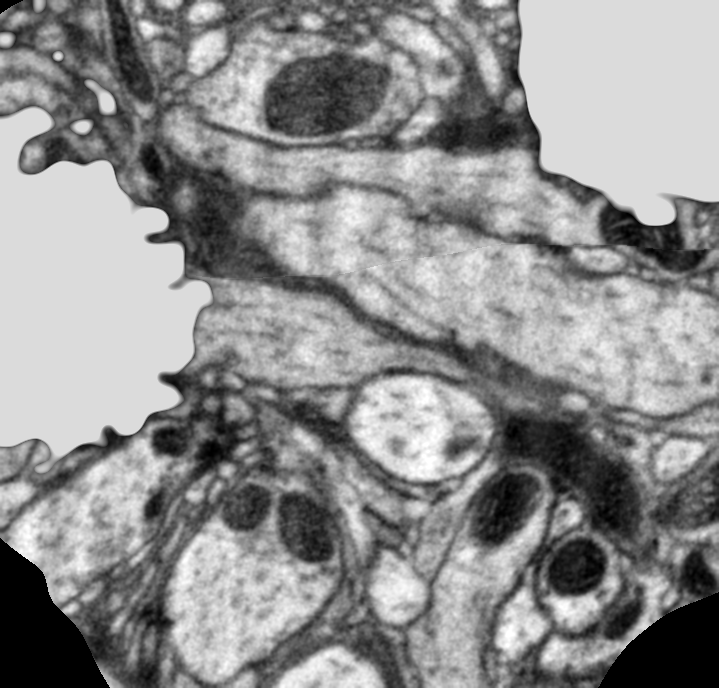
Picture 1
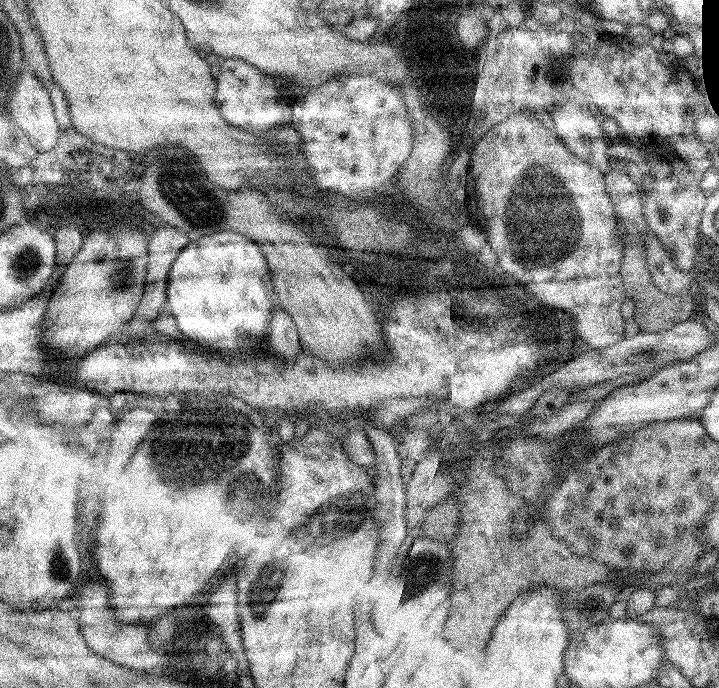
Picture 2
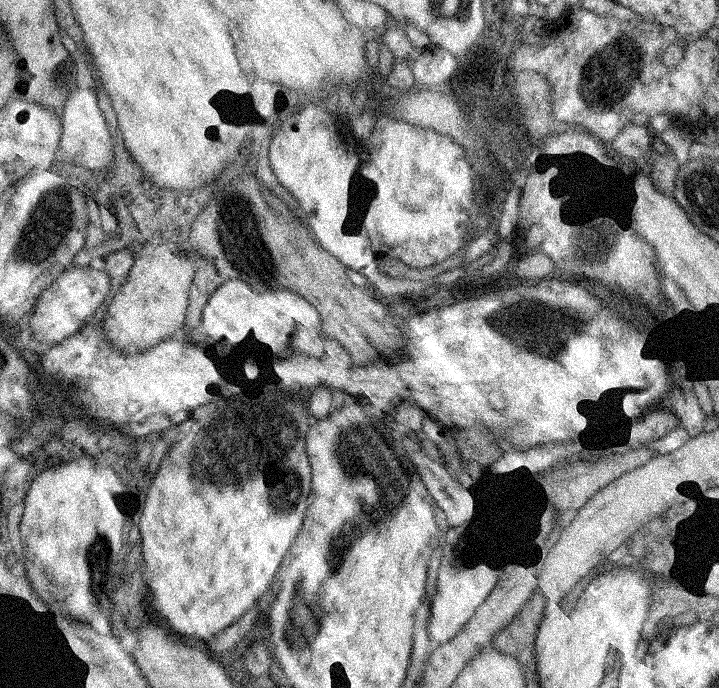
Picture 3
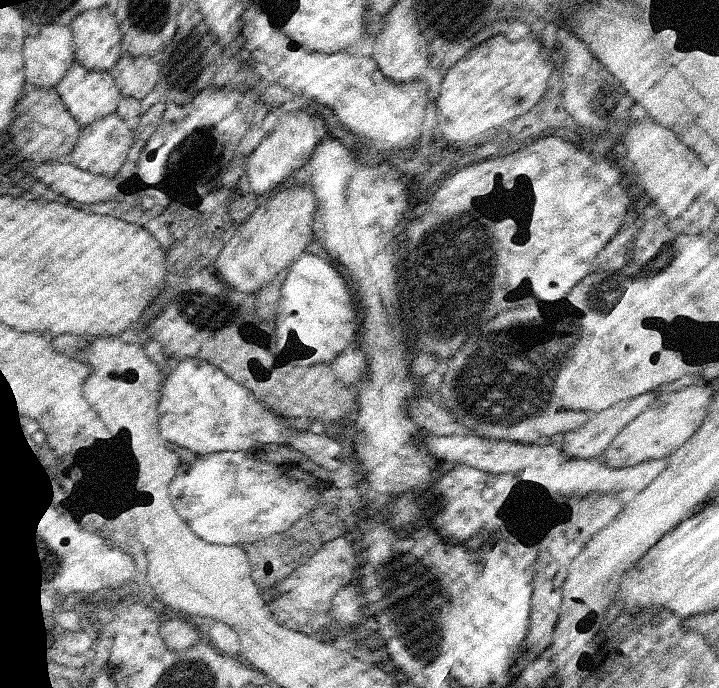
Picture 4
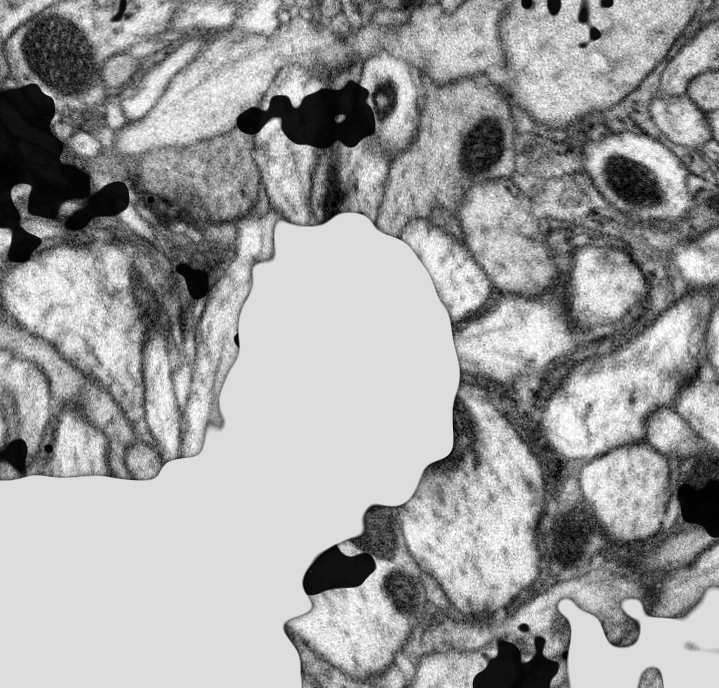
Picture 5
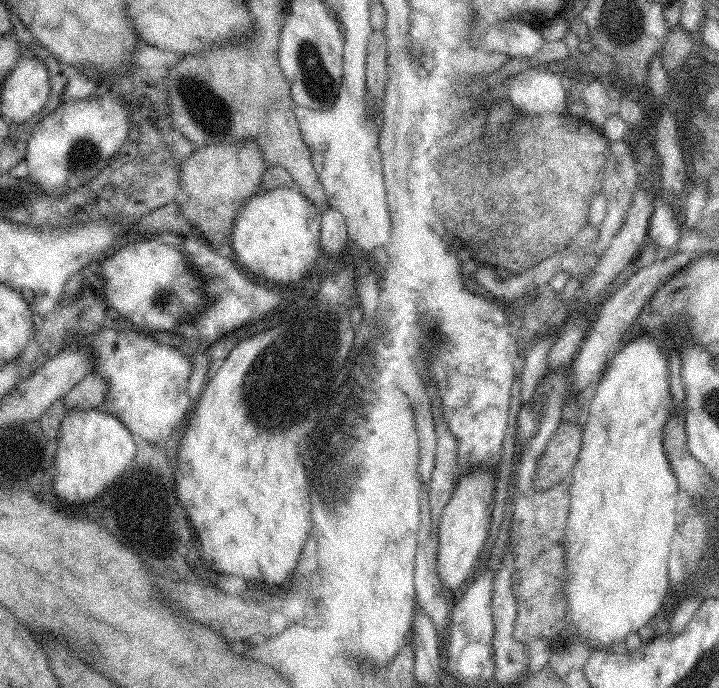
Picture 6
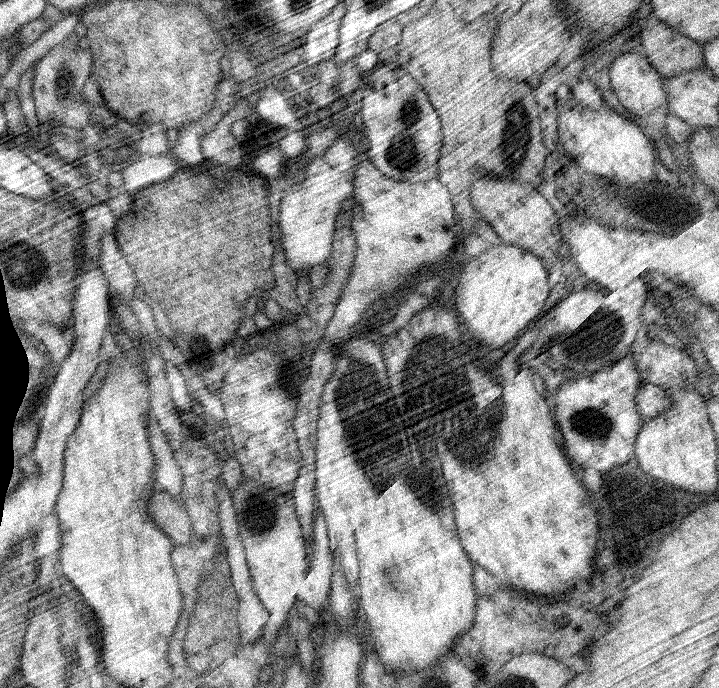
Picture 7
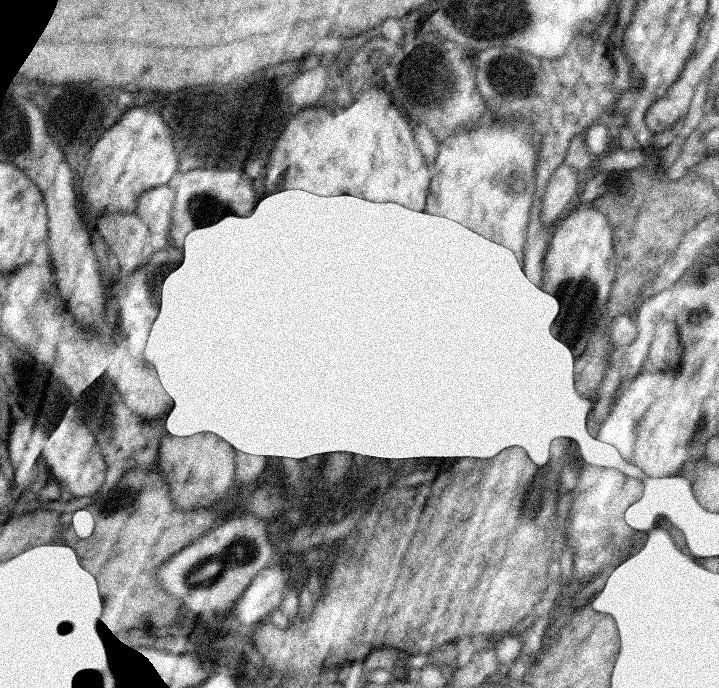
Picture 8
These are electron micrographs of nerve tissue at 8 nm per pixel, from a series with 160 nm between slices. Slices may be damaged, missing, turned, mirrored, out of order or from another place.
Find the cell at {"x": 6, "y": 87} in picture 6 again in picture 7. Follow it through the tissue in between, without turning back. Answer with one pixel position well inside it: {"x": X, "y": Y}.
{"x": 641, "y": 90}

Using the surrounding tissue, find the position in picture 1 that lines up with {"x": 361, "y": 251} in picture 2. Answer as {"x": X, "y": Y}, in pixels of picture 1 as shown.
{"x": 386, "y": 273}

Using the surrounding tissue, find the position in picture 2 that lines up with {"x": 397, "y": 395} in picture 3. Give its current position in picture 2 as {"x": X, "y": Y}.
{"x": 340, "y": 362}

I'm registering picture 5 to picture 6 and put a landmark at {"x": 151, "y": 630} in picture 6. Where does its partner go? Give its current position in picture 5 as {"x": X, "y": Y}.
{"x": 564, "y": 639}

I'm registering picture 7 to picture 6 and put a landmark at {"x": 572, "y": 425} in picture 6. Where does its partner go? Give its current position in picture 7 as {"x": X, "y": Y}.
{"x": 177, "y": 495}

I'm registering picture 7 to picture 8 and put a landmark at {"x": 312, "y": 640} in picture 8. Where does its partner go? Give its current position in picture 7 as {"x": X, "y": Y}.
{"x": 281, "y": 113}

